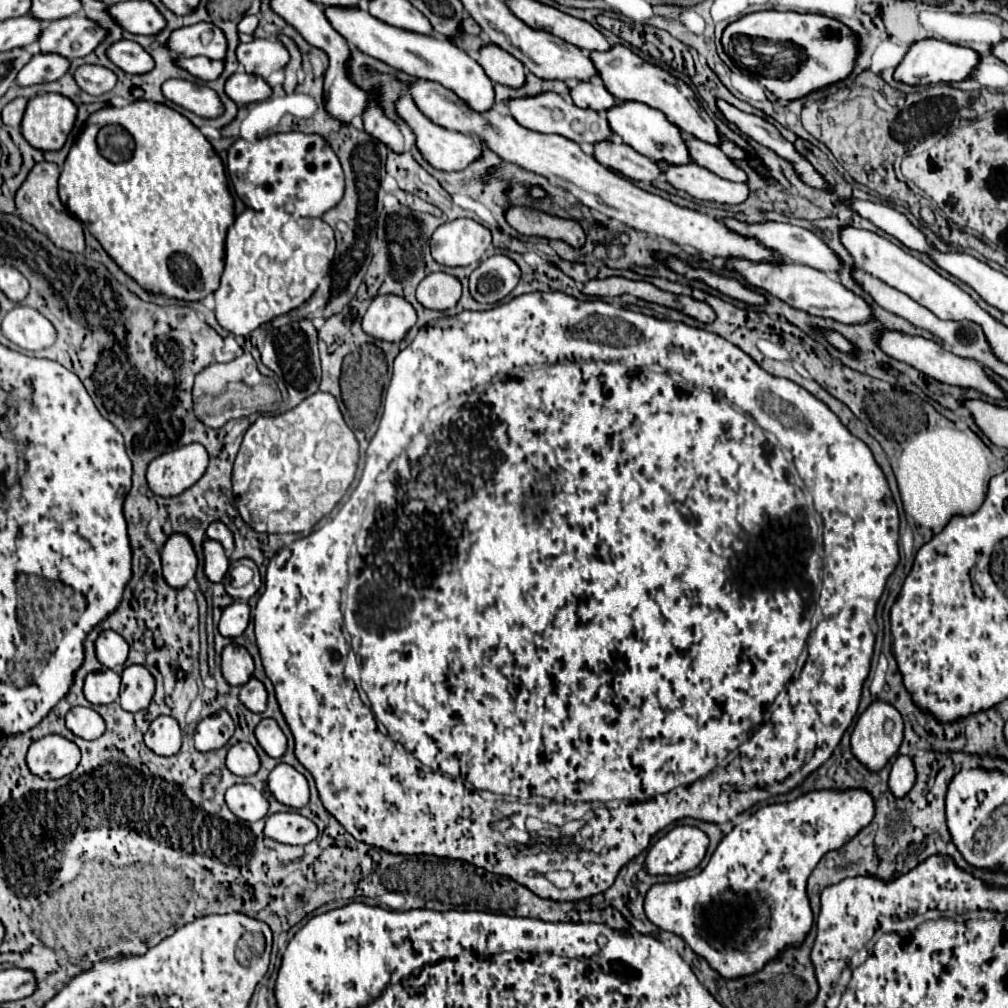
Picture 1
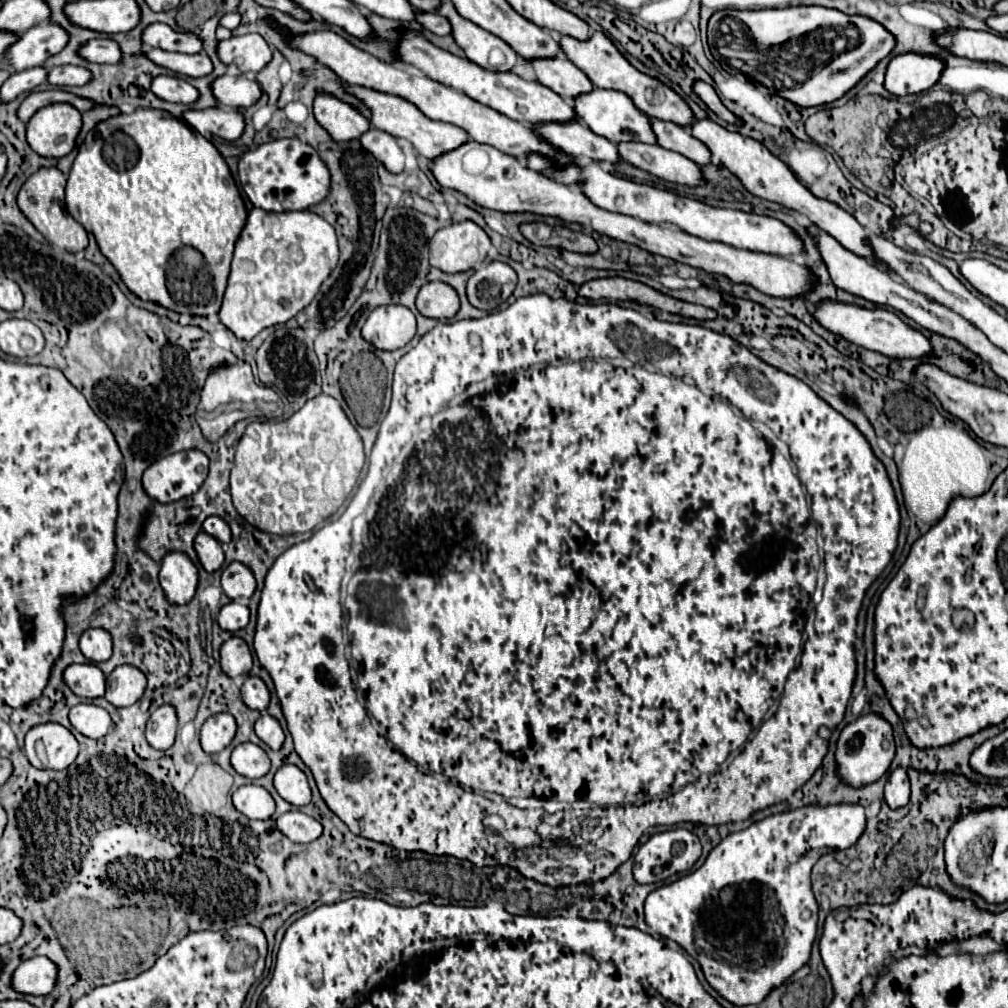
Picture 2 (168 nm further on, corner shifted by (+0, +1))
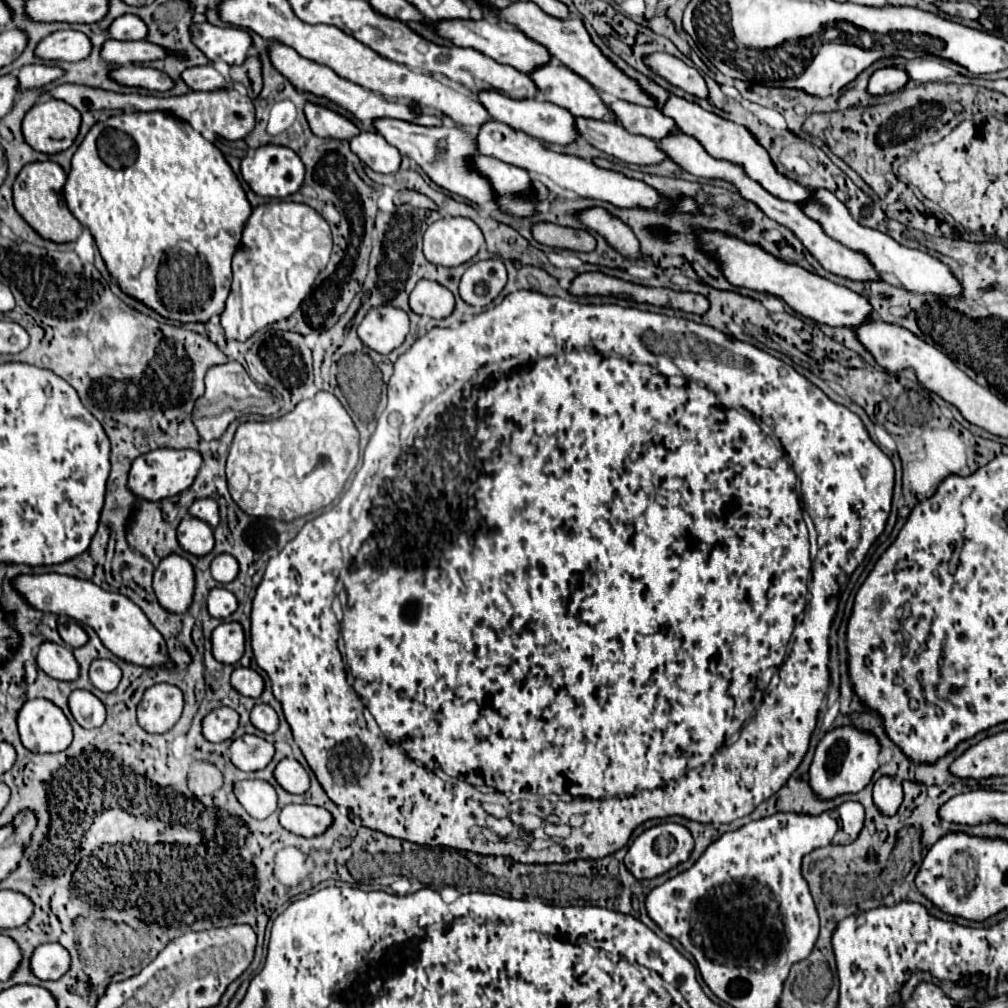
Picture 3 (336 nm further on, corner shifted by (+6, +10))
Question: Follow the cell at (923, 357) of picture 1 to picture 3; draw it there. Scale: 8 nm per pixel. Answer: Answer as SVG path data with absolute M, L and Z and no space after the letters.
M701 232L701 240L705 242L705 250L713 252L717 256L725 278L733 286L745 286L751 290L775 294L781 300L785 300L795 312L803 314L805 318L811 318L815 322L827 324L827 326L859 328L865 322L871 322L871 318L875 316L873 306L861 294L853 292L845 286L833 284L833 282L829 282L817 274L811 274L795 264L785 264L779 258L763 252L759 246L749 246L737 238L729 238L719 232L715 232L715 234Z

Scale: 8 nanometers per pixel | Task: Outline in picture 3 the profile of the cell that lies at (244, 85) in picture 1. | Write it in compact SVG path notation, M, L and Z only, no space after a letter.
M213 64L207 66L199 66L199 68L191 68L183 72L183 80L187 82L187 86L191 90L203 90L203 92L213 92L213 90L221 90L227 88L225 78L213 68Z

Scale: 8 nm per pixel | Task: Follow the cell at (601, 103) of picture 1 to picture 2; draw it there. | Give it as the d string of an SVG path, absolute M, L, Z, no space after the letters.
M555 55L553 59L529 59L527 63L533 67L537 81L561 95L565 101L593 89L587 75L563 55Z

